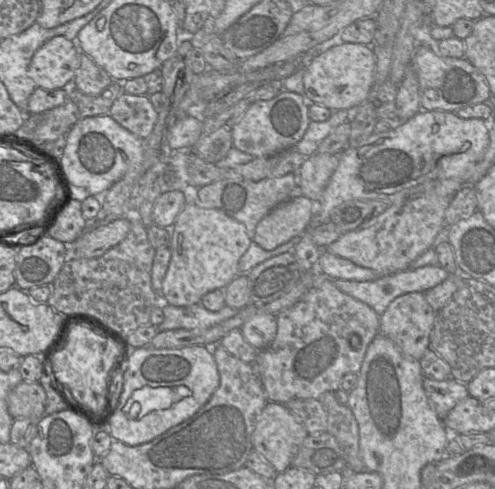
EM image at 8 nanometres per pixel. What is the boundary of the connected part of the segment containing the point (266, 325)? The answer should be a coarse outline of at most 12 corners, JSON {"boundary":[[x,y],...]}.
{"boundary":[[260,311],[240,328],[257,351],[276,337],[277,316]]}

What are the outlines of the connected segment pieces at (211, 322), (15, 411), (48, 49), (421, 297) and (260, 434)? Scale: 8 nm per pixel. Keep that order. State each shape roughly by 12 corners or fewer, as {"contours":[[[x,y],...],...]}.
{"contours":[[[163,302],[158,332],[208,329],[241,309],[224,306],[212,312],[201,303],[176,307]],[[22,381],[7,398],[13,419],[45,415],[40,383]],[[55,36],[35,52],[28,76],[40,88],[68,88],[77,43]],[[425,292],[394,299],[379,332],[420,360],[437,312]],[[268,401],[253,449],[277,473],[291,467],[308,436],[284,404]]]}

